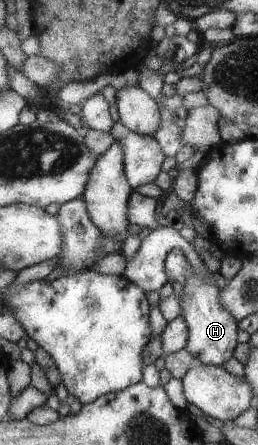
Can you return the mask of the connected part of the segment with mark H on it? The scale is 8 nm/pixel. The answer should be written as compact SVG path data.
M191 268L188 279L183 283L185 290L179 299L182 316L188 327L188 340L186 348L190 354L202 364L223 367L223 364L233 357L234 348L238 344L238 325L235 318L222 306L219 288L214 284L204 284L201 277Z

